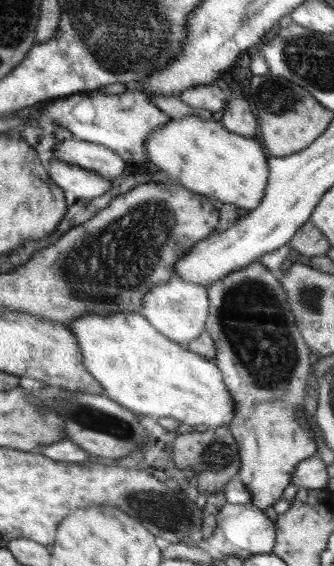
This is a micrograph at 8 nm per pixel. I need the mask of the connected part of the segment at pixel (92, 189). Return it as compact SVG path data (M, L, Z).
M53 156L48 167L51 168L52 180L66 193L69 207L79 200L102 196L108 188L112 188L113 183L117 183L117 180L106 179L80 166L56 161Z

